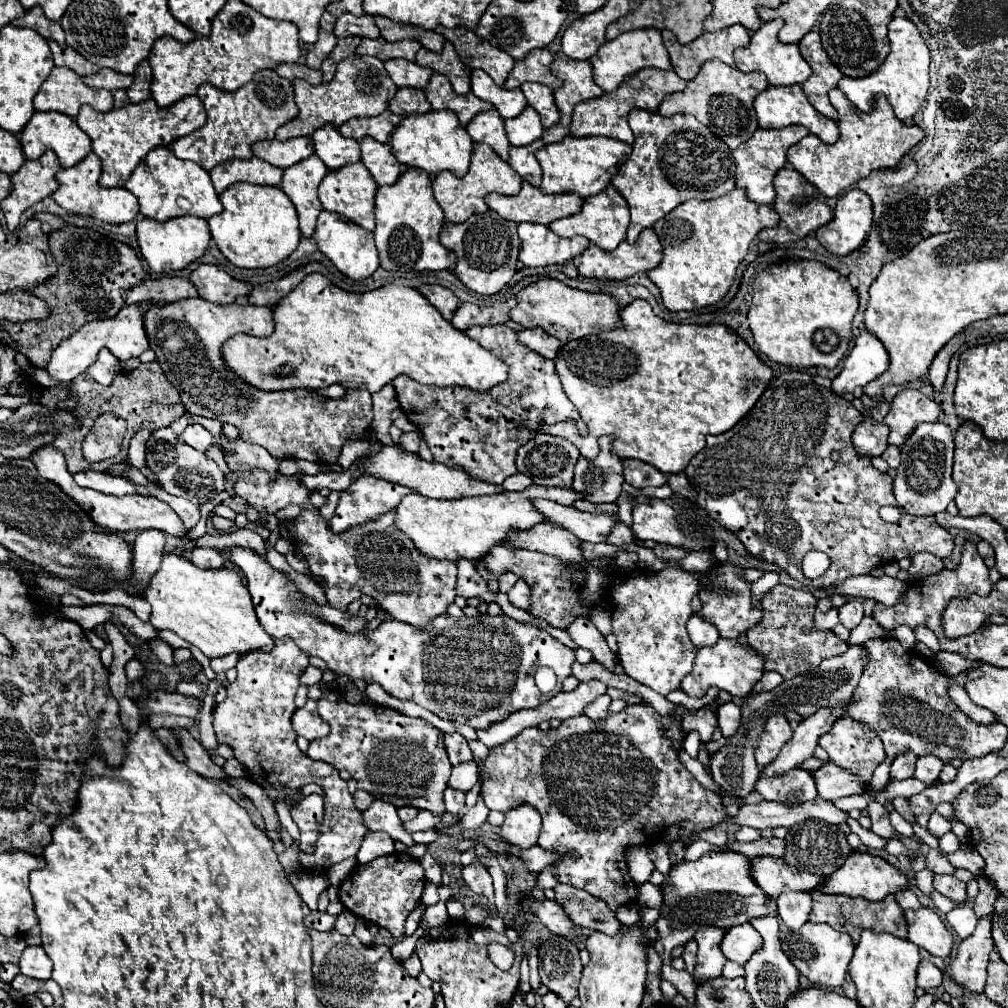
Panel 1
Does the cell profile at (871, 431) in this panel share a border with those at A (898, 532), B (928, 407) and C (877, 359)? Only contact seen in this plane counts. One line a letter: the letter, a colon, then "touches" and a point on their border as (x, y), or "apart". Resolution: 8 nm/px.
A: touches (853, 444)
B: touches (888, 433)
C: apart

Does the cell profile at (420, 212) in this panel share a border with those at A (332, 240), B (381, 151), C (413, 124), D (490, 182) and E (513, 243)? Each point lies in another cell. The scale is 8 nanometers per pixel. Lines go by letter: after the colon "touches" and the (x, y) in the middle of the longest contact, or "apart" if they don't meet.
A: touches (376, 248)
B: touches (392, 183)
C: touches (420, 169)
D: touches (437, 201)
E: touches (447, 247)

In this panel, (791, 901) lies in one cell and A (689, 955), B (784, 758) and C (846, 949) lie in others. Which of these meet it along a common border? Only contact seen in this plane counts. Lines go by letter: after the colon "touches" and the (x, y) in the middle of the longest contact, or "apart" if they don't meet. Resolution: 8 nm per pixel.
A: apart
B: apart
C: touches (798, 929)

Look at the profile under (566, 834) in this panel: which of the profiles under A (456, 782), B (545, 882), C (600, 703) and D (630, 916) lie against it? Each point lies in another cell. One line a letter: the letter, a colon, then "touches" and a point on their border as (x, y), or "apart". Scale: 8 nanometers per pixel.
A: touches (477, 772)
B: touches (556, 872)
C: touches (596, 720)
D: touches (624, 904)

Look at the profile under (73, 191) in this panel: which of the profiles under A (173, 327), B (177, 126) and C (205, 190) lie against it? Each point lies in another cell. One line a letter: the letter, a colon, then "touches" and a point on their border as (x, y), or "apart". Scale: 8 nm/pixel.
A: apart
B: touches (100, 173)
C: touches (135, 197)

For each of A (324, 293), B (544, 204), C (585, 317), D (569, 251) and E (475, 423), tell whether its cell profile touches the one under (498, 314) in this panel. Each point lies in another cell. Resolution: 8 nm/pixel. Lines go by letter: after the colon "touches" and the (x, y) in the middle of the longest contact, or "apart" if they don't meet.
A: touches (455, 327)
B: apart
C: touches (512, 307)
D: apart
E: touches (483, 325)

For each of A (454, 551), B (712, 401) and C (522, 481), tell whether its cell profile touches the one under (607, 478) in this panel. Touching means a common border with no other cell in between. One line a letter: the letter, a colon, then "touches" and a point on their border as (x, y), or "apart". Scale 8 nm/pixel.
A: touches (578, 491)
B: touches (600, 449)
C: apart

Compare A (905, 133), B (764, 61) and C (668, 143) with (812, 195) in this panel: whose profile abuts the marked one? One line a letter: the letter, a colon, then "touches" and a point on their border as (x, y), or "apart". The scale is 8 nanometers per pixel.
A: touches (807, 181)
B: apart
C: apart

